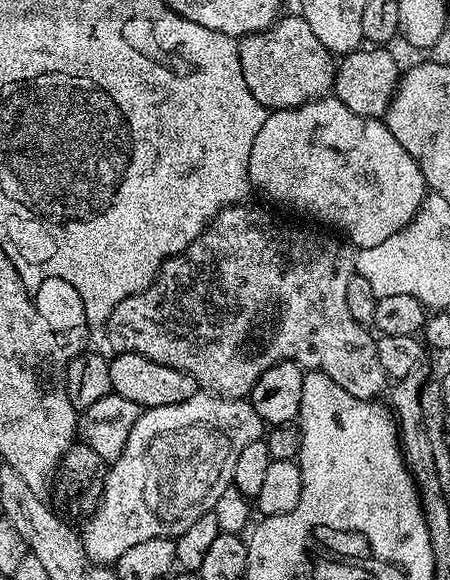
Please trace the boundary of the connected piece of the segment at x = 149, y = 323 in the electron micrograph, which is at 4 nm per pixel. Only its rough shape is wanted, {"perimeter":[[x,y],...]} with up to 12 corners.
{"perimeter":[[242,202],[110,313],[225,399],[266,369],[384,395],[353,248]]}

